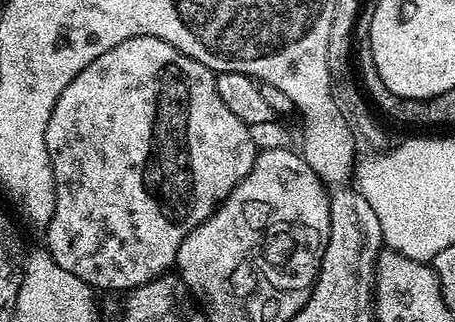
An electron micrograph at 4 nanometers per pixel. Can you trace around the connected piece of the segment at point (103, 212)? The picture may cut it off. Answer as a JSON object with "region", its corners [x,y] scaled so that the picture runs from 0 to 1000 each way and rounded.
{"region":[[[288,115],[259,146],[242,146],[233,171],[215,171],[198,208],[180,208],[163,245],[154,245],[154,270],[127,295],[127,320],[119,320],[119,345],[110,357],[110,382],[101,382],[101,469],[110,469],[110,506],[119,531],[119,568],[123,571],[123,640],[119,643],[119,680],[110,680],[101,733],[101,770],[105,786],[138,829],[154,842],[154,854],[171,854],[204,901],[220,898],[273,898],[288,904],[330,879],[338,866],[363,857],[385,826],[391,767],[400,767],[400,742],[426,717],[446,686],[464,674],[470,652],[484,640],[514,593],[532,556],[558,519],[558,494],[565,481],[565,457],[558,432],[549,432],[547,388],[532,382],[488,304],[479,298],[475,267],[475,230],[455,214],[444,196],[400,171],[374,134],[365,134],[345,115]]]}

